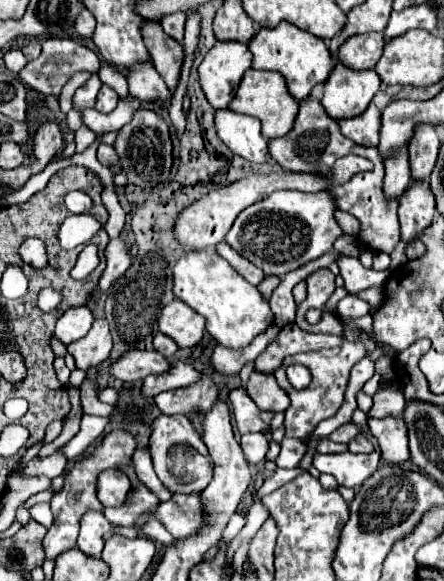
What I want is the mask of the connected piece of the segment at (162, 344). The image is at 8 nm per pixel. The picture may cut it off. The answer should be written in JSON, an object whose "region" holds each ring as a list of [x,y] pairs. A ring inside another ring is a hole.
{"region":[[[156,334],[154,336],[154,350],[158,350],[164,358],[172,358],[174,354],[176,354],[176,350],[178,350],[178,344],[170,338],[170,336],[166,336],[166,334]]]}

